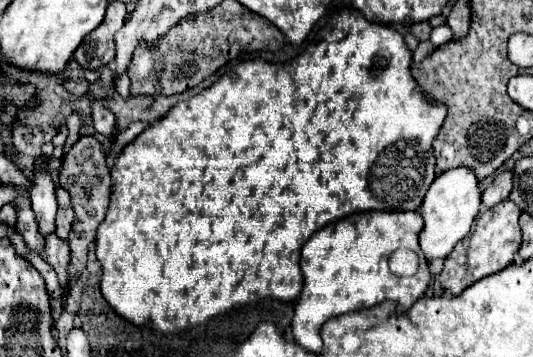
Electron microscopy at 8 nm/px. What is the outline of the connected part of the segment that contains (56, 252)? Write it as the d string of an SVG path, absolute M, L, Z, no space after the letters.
M56 234L46 236L46 248L44 248L44 256L42 256L48 264L52 264L52 268L58 274L60 286L64 290L68 290L70 286L70 278L68 278L68 266L70 266L70 246L66 242L62 242Z

